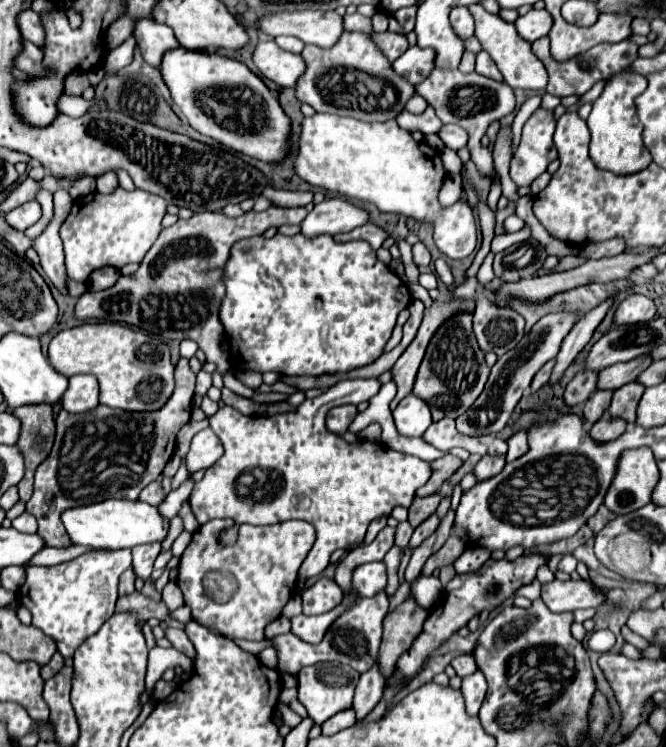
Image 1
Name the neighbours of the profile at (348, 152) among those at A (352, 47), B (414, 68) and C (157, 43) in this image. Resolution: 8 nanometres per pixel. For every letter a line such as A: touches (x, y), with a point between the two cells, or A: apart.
A: touches (355, 118)
B: apart
C: apart

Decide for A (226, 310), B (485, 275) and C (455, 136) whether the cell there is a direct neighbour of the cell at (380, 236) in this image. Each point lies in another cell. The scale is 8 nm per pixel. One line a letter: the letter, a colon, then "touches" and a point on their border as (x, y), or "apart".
A: touches (354, 239)
B: apart
C: apart

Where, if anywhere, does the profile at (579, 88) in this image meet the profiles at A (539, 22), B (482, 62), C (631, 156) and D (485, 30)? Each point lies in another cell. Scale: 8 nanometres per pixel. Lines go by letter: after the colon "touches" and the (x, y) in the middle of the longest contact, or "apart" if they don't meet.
A: touches (539, 38)
B: apart
C: touches (617, 73)
D: touches (543, 65)

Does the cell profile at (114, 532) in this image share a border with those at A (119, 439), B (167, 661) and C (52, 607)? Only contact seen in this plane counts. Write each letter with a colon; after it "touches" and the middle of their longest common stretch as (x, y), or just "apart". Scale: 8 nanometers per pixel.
A: touches (87, 504)
B: apart
C: touches (113, 549)

